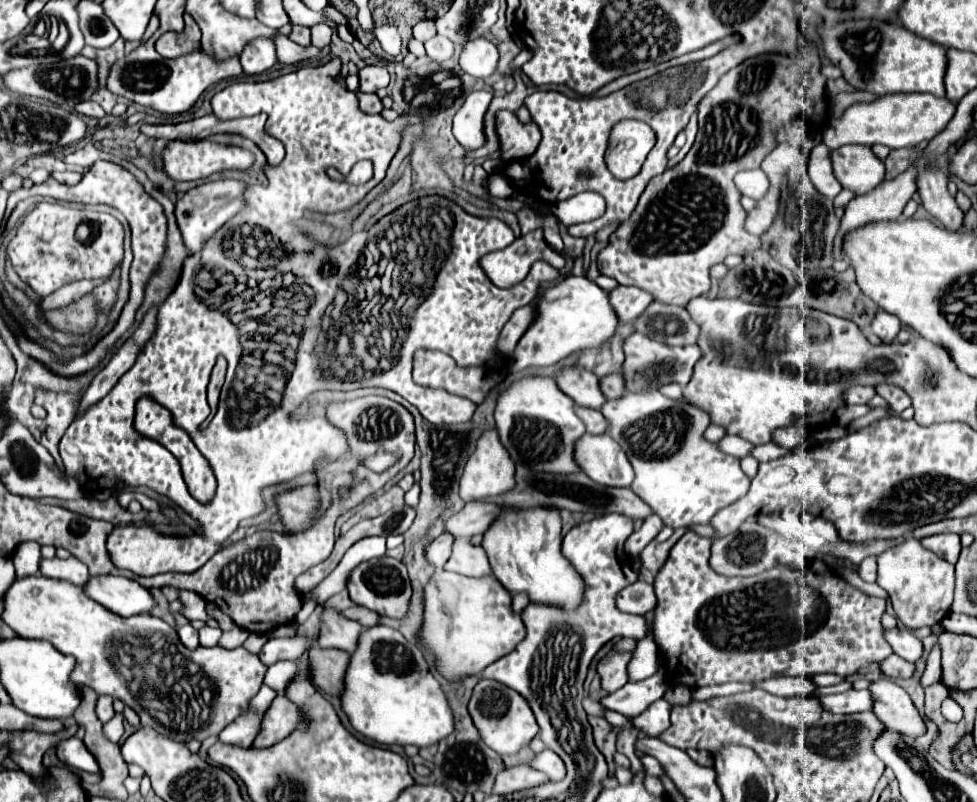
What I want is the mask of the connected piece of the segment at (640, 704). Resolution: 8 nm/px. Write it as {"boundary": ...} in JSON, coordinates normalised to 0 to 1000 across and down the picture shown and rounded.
{"boundary":[[[675,834],[668,844],[664,844],[660,849],[646,849],[640,857],[632,859],[629,864],[623,864],[621,869],[615,872],[615,877],[621,884],[648,897],[648,894],[656,892],[666,877],[677,872],[681,867],[681,862],[683,862],[681,839],[679,839],[679,834]]]}

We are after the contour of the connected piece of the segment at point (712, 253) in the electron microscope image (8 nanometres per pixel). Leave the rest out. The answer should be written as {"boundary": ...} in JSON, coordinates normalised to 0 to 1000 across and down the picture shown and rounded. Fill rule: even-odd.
{"boundary":[[[822,54],[820,71],[816,71],[808,86],[801,86],[799,79],[787,81],[787,74],[779,69],[750,84],[715,128],[715,166],[711,181],[695,206],[675,218],[675,231],[662,231],[648,271],[632,283],[623,305],[613,315],[613,338],[632,348],[636,355],[650,355],[664,363],[675,378],[701,383],[707,373],[722,368],[728,360],[726,335],[730,330],[740,328],[748,315],[765,320],[779,310],[779,298],[763,286],[765,263],[758,256],[758,241],[752,233],[750,221],[760,211],[771,211],[781,203],[781,198],[795,183],[793,171],[801,153],[812,153],[822,146],[831,153],[831,158],[841,157],[849,145],[844,103],[846,99],[840,94],[840,71],[832,54]]]}

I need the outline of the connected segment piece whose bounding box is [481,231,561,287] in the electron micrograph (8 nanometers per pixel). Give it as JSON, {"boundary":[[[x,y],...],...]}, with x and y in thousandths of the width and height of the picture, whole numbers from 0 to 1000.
{"boundary":[[[546,288],[533,293],[521,308],[496,318],[492,323],[492,333],[509,358],[525,358],[527,353],[535,350],[546,325],[552,323],[562,325],[562,330],[574,335],[574,315],[566,313],[558,303],[554,288]]]}

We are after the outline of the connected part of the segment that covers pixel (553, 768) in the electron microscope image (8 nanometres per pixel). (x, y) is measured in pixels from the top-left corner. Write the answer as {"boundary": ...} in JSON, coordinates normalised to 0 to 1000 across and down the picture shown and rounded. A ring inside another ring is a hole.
{"boundary":[[[558,934],[558,936],[550,939],[550,944],[546,946],[544,956],[550,959],[550,961],[556,961],[556,964],[562,966],[566,974],[574,974],[574,971],[578,971],[578,966],[580,966],[580,959],[578,959],[576,946],[574,946],[570,939],[566,939],[564,934]]]}

